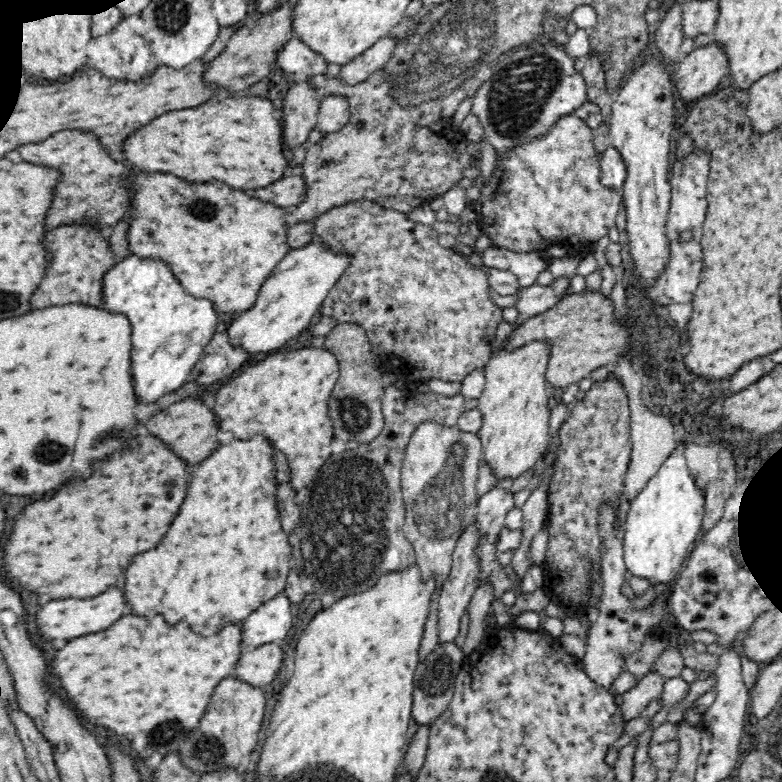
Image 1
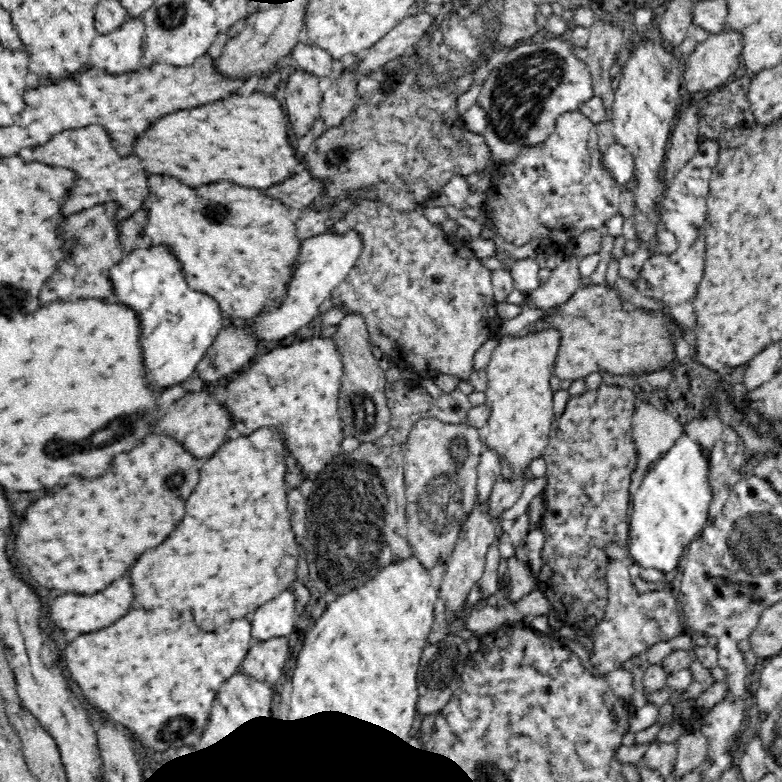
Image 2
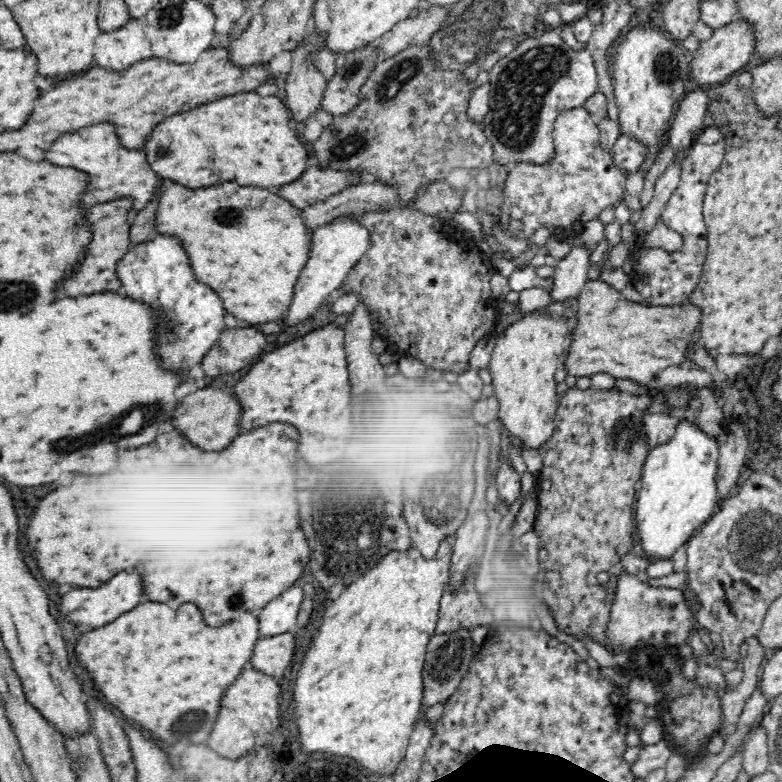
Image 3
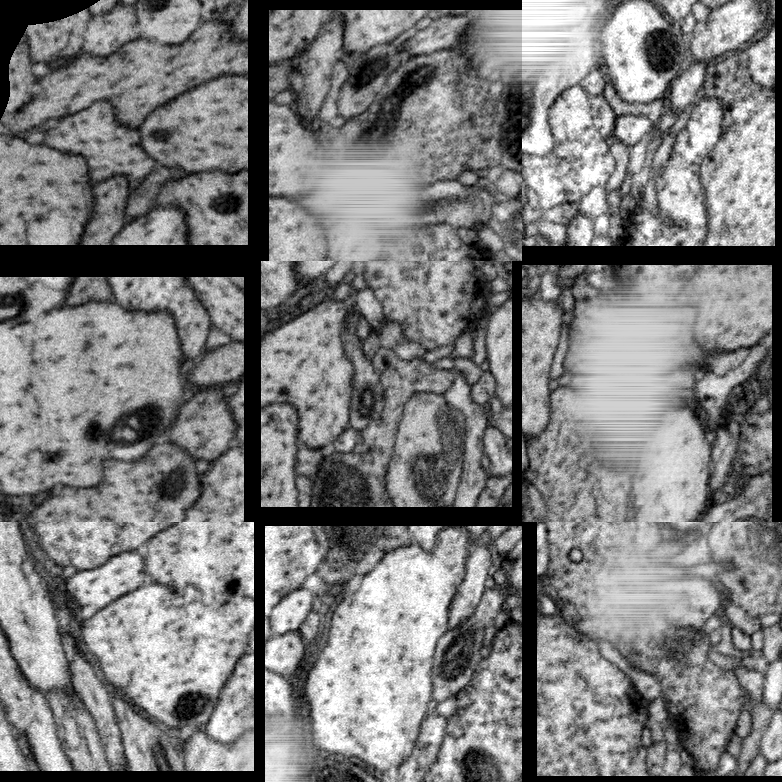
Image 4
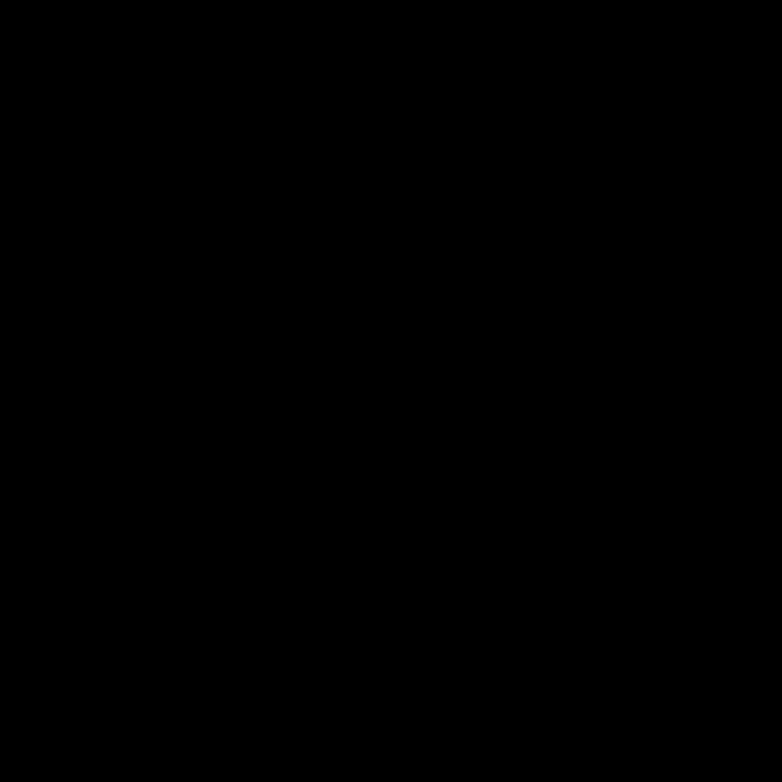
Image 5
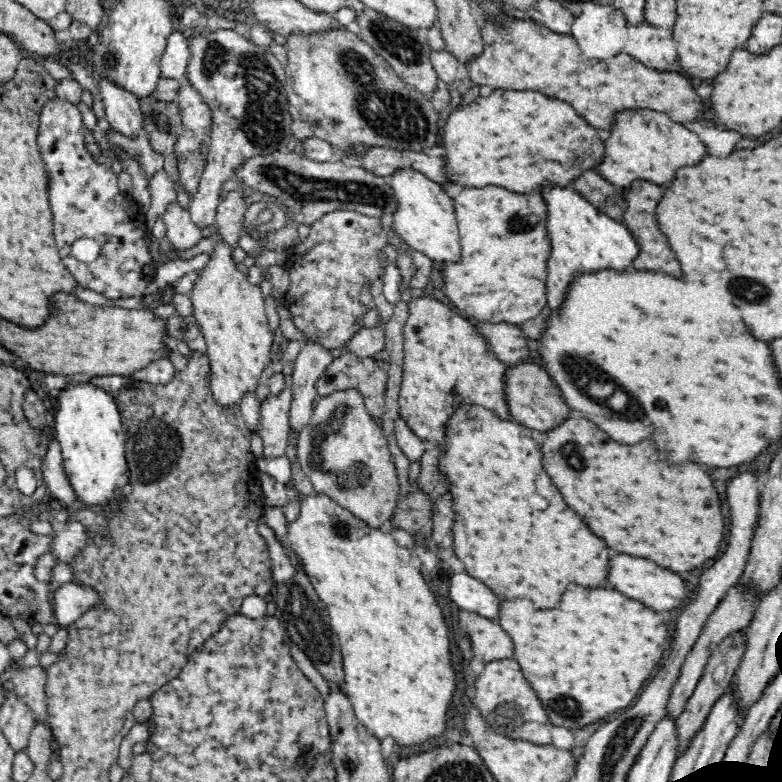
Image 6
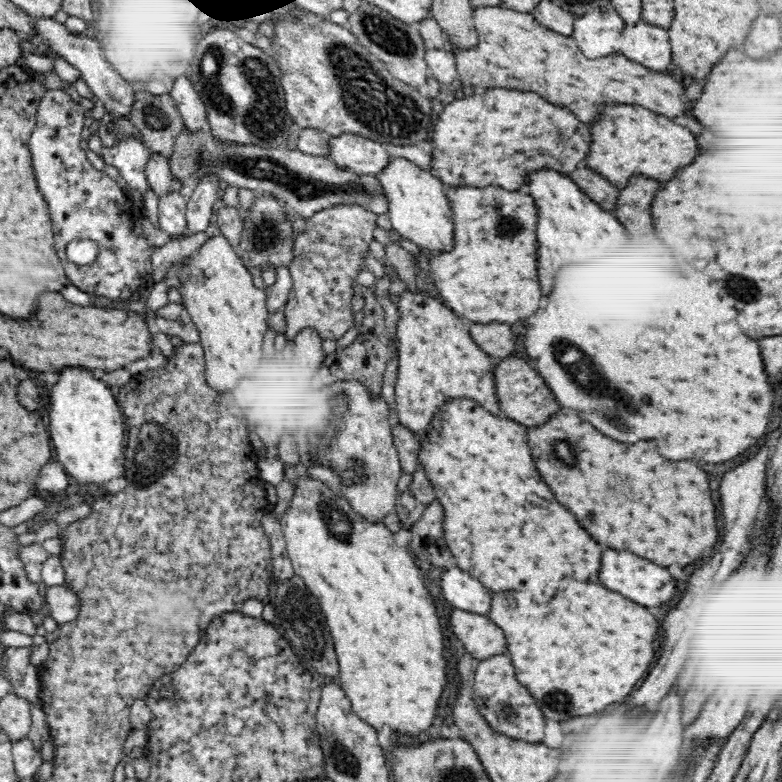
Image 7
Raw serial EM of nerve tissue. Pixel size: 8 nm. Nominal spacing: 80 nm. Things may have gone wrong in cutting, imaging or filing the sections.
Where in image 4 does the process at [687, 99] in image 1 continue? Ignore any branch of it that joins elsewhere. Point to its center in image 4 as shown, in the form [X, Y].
[728, 27]

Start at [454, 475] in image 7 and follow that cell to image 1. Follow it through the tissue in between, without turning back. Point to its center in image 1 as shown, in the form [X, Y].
[226, 555]

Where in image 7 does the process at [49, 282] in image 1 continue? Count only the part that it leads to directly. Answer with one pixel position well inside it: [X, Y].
[633, 212]

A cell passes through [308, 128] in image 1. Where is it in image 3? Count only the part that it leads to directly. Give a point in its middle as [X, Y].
[305, 86]

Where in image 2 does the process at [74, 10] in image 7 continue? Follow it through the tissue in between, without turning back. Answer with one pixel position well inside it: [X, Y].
[674, 27]

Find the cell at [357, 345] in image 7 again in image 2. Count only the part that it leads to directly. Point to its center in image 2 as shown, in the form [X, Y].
[357, 523]

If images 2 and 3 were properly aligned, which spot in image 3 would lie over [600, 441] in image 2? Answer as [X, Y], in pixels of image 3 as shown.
[600, 441]

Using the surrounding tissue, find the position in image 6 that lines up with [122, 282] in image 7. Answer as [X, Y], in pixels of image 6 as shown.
[122, 282]

